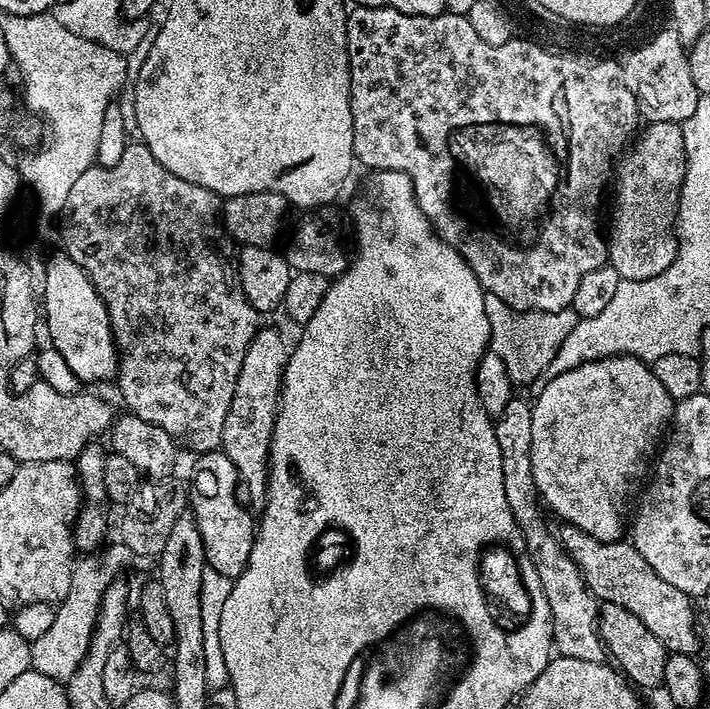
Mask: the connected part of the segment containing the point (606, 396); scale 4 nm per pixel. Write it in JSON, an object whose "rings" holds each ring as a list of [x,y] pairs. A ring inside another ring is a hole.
{"rings":[[[611,356],[610,358],[588,362],[574,370],[566,370],[566,374],[558,374],[558,378],[547,381],[543,387],[544,389],[537,394],[536,400],[531,401],[534,422],[530,426],[530,466],[534,474],[536,491],[539,492],[541,501],[549,509],[552,507],[564,519],[563,523],[565,525],[590,534],[590,538],[598,538],[602,542],[614,542],[621,539],[626,532],[626,521],[634,508],[634,497],[641,491],[642,481],[650,468],[650,461],[653,459],[654,453],[657,451],[658,445],[661,443],[672,419],[674,402],[670,398],[670,394],[666,394],[662,382],[658,382],[658,378],[654,378],[651,367],[645,361],[633,356]]]}

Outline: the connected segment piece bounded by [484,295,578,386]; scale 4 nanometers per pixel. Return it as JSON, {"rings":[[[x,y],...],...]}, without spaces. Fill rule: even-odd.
{"rings":[[[490,295],[484,297],[484,313],[488,319],[490,350],[494,354],[498,354],[498,358],[502,358],[502,363],[506,366],[506,374],[510,374],[512,383],[516,386],[537,383],[540,380],[542,370],[546,370],[546,366],[550,366],[554,354],[558,354],[558,346],[562,346],[563,340],[570,335],[570,330],[574,330],[578,319],[576,311],[571,306],[557,312],[519,312],[506,306],[506,302],[502,302],[502,298]]]}

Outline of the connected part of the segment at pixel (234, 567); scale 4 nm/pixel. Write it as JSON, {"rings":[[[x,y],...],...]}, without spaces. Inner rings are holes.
{"rings":[[[222,450],[215,452],[202,452],[195,457],[196,465],[192,468],[192,492],[190,488],[190,511],[196,520],[196,529],[200,535],[200,546],[204,550],[204,563],[207,567],[218,570],[218,574],[235,578],[242,574],[242,570],[248,565],[252,542],[256,538],[254,516],[240,505],[236,497],[238,492],[238,477],[234,462]]]}

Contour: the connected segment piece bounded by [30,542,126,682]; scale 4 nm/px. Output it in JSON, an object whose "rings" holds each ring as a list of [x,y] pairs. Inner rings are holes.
{"rings":[[[113,543],[113,548],[105,547],[104,561],[97,568],[91,568],[88,564],[77,563],[72,569],[72,585],[66,594],[66,598],[61,600],[58,607],[55,609],[56,617],[54,622],[50,622],[50,630],[46,630],[46,634],[42,634],[42,638],[31,641],[32,661],[30,663],[31,671],[41,672],[46,674],[46,678],[54,678],[55,680],[66,682],[70,678],[70,674],[74,670],[78,670],[78,666],[82,662],[82,658],[86,654],[86,650],[90,646],[90,638],[92,632],[96,628],[96,615],[100,609],[100,599],[106,590],[106,586],[117,579],[118,572],[116,567],[123,562],[126,557],[126,549],[123,544]]]}

